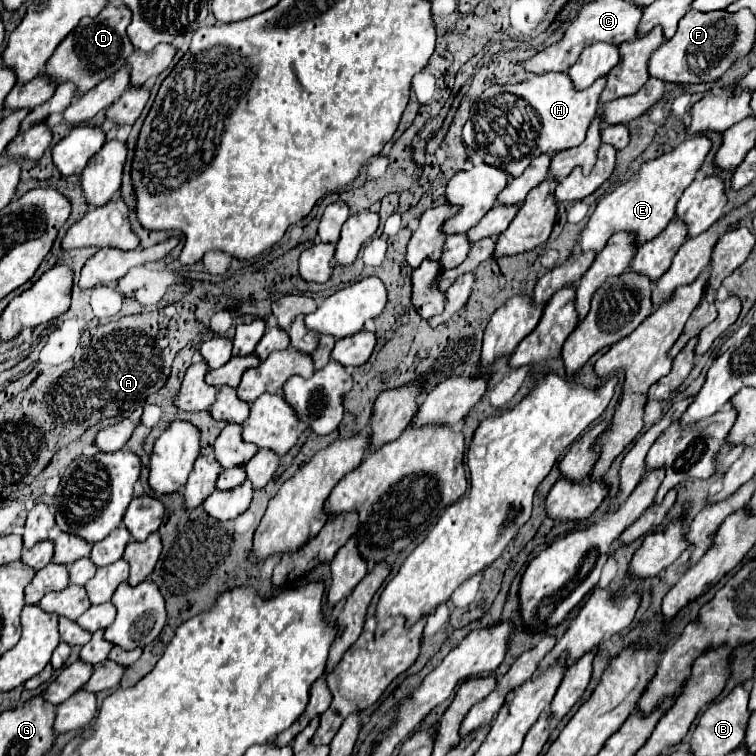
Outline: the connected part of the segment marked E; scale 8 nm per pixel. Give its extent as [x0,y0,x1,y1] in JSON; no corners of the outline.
[576,136,710,252]

